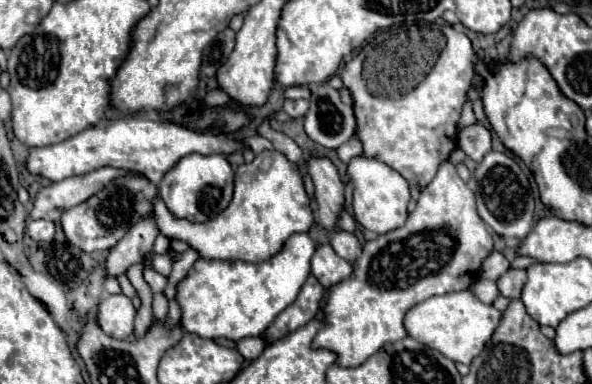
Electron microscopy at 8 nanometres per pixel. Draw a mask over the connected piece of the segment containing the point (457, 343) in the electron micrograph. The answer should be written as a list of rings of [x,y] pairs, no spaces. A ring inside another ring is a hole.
[[[453,291],[441,297],[429,297],[423,303],[415,305],[405,315],[405,329],[407,333],[423,343],[429,349],[437,349],[451,361],[459,361],[469,365],[473,357],[481,353],[493,331],[497,329],[503,313],[493,305],[481,303],[471,291]]]

